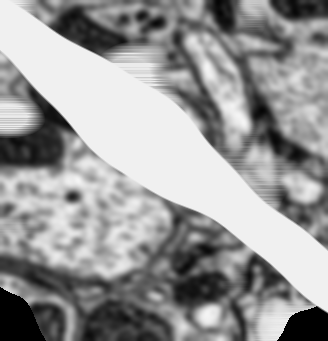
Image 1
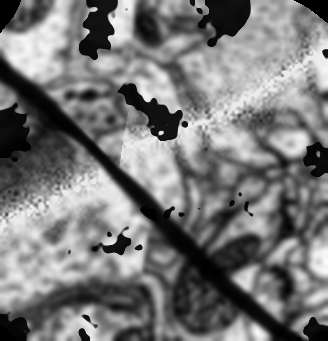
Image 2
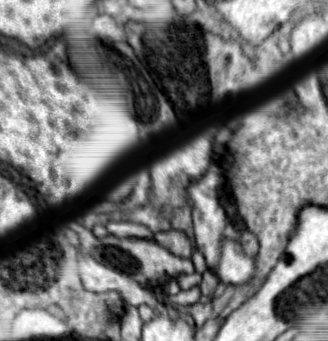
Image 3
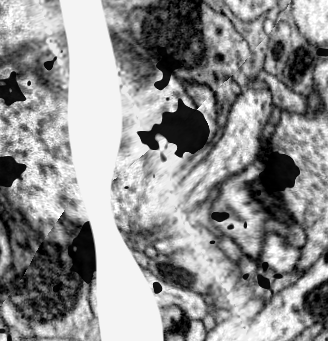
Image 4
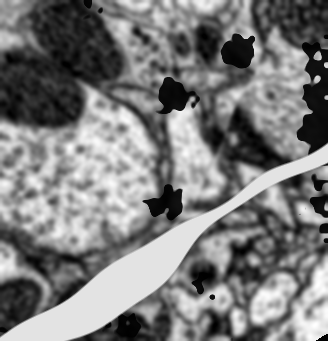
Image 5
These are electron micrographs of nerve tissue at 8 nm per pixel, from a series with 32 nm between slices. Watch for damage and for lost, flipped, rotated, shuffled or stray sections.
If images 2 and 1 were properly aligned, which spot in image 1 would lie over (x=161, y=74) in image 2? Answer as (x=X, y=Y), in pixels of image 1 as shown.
(x=229, y=63)

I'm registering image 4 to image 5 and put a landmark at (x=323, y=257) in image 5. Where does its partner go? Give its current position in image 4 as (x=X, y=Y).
(x=269, y=307)

